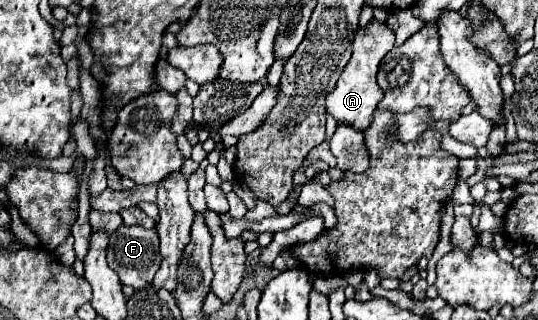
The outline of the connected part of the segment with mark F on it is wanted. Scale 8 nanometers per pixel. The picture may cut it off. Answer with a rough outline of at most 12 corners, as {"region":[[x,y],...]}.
{"region":[[155,229],[109,233],[107,263],[123,285],[145,287],[159,269]]}

